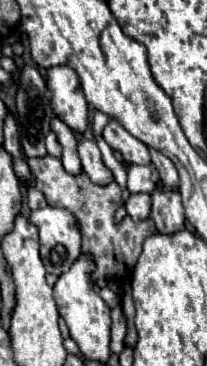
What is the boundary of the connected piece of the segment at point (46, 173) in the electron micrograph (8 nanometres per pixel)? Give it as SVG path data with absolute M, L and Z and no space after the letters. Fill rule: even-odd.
M51 155L29 159L29 167L35 177L35 187L45 195L47 205L69 209L81 221L83 253L91 253L95 257L93 277L120 282L122 287L120 304L127 320L125 345L133 349L137 343L137 331L135 331L134 325L135 306L130 285L131 273L133 273L134 266L141 254L145 237L149 237L157 231L155 223L151 218L135 222L128 215L119 224L115 223L115 211L121 205L121 193L123 193L117 183L109 183L107 187L99 187L99 185L91 183L85 173L81 173L79 177L73 177L63 169L61 161Z

